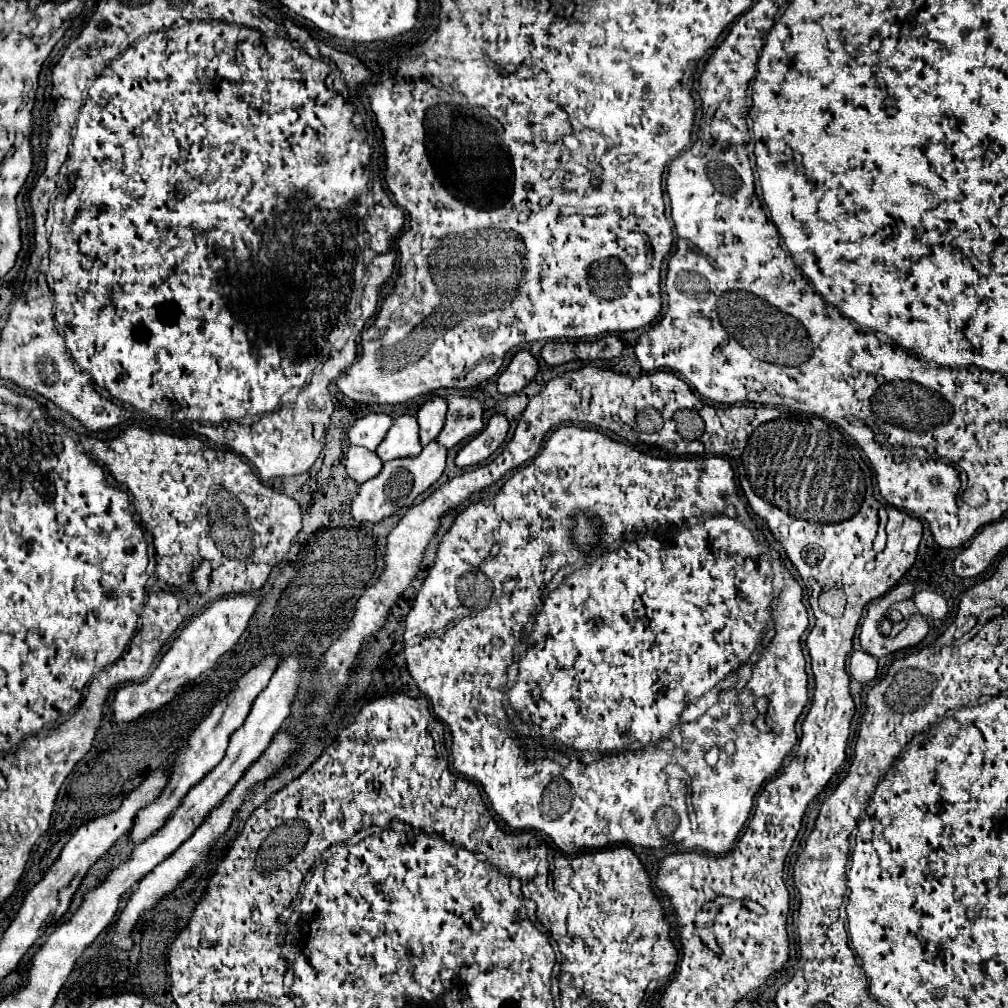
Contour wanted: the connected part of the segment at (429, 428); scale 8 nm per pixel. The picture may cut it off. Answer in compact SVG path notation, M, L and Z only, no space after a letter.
M432 397L430 401L426 401L418 413L418 425L420 425L420 441L422 445L428 445L430 441L434 441L438 437L438 433L444 427L444 419L446 419L446 409L448 403L444 397Z

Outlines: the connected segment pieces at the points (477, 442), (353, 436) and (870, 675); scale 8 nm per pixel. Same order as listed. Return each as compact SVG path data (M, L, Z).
M502 413L492 415L486 427L458 451L456 465L462 469L486 461L502 445L506 433L508 433L508 419Z
M370 413L354 423L354 427L350 429L350 443L376 451L376 447L382 443L382 439L390 427L392 427L390 415Z
M852 651L850 655L850 675L858 683L870 683L876 677L876 659L866 651Z

